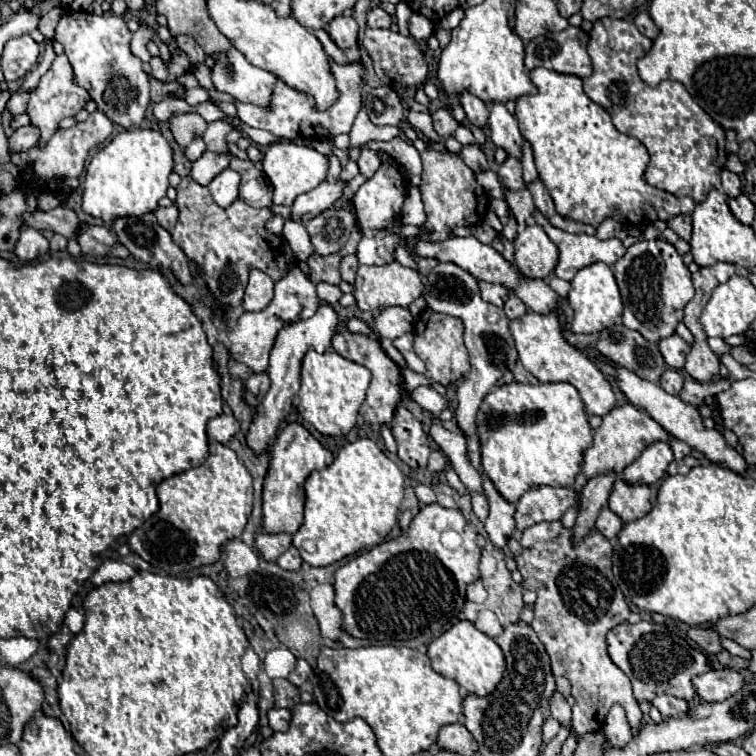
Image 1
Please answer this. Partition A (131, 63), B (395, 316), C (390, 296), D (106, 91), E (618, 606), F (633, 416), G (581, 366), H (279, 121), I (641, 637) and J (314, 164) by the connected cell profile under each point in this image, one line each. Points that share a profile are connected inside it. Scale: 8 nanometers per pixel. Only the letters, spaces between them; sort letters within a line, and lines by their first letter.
A D
B
C
E
F
G
H
I
J

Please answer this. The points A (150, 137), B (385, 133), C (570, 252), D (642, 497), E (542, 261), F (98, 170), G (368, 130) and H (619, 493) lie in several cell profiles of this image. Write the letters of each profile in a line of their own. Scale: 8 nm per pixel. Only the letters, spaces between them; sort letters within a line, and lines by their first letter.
A F
B G
C
D H
E

